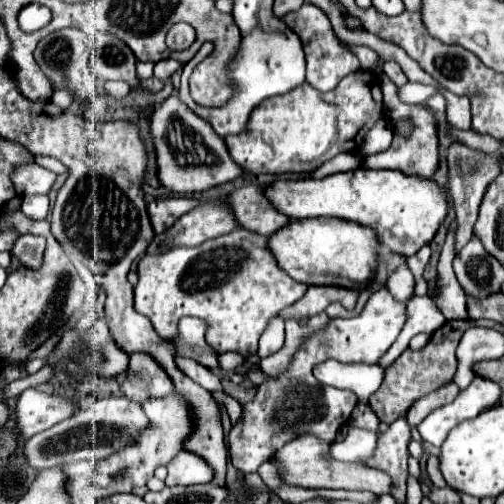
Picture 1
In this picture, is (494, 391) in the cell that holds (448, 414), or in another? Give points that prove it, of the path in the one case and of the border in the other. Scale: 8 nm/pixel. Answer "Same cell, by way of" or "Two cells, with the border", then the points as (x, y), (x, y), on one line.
Same cell, by way of (471, 400)

